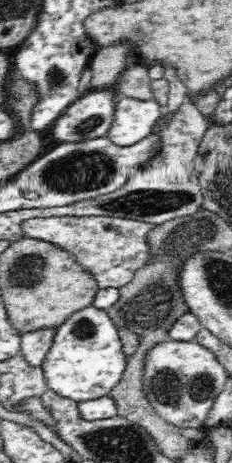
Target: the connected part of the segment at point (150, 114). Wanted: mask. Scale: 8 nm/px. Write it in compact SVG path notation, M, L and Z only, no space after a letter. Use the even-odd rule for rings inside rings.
M120 96L106 137L118 146L137 144L153 131L162 109L154 98L142 101Z

